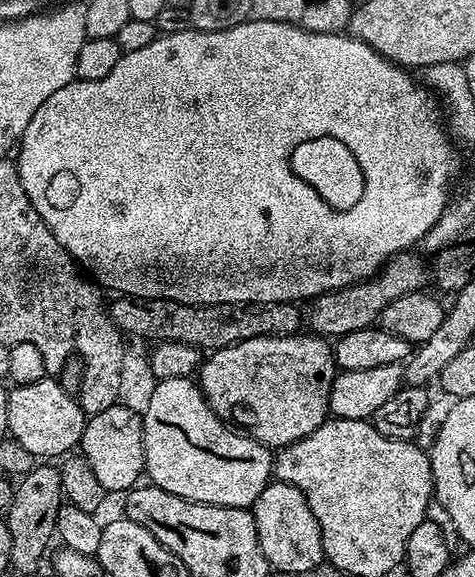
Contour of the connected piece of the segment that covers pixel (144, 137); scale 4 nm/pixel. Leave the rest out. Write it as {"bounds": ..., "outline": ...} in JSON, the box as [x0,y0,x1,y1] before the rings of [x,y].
{"bounds":[16,18,458,304],"outline":[[[253,18],[242,24],[232,26],[228,30],[219,32],[181,32],[180,34],[160,34],[148,46],[140,50],[123,52],[120,62],[108,74],[108,78],[99,80],[80,80],[75,78],[64,90],[56,90],[40,110],[36,110],[32,122],[28,122],[28,130],[24,130],[20,143],[16,148],[16,163],[20,182],[32,202],[36,206],[36,214],[44,218],[44,222],[56,234],[56,242],[68,250],[68,254],[75,260],[103,289],[111,288],[114,294],[121,294],[126,298],[136,300],[171,300],[172,302],[184,302],[185,304],[275,304],[284,302],[309,302],[315,296],[323,296],[326,292],[338,292],[341,288],[347,288],[353,284],[359,284],[361,280],[368,280],[376,275],[383,264],[398,252],[405,252],[415,247],[414,243],[422,242],[425,236],[441,218],[445,211],[450,196],[450,179],[454,176],[454,167],[458,160],[454,157],[455,145],[444,127],[444,112],[440,107],[440,100],[429,88],[420,86],[417,79],[414,80],[407,69],[393,64],[388,58],[381,56],[372,46],[368,46],[363,40],[358,40],[349,34],[336,33],[312,33],[303,26],[285,24],[284,22],[264,22]]]}

